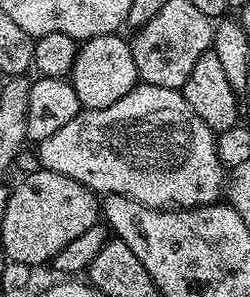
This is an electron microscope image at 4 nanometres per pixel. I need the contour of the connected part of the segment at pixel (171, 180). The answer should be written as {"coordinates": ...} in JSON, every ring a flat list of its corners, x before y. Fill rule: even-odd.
{"coordinates":[[139,83,124,99,116,99,112,107,82,109,48,139,37,142,37,164,48,171,68,175,95,195,115,193,136,199,153,209,195,209,198,205,212,205,223,196,228,173,218,157,218,142,213,129,188,107,181,91]]}

